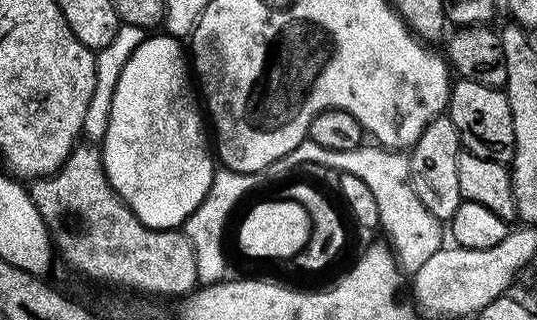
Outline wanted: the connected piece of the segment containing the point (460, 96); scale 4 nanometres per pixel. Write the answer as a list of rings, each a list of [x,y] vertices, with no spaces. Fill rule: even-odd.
[[[459,77],[450,87],[448,117],[460,136],[465,153],[503,164],[513,160],[516,135],[512,132],[512,108],[508,108],[505,89]]]

